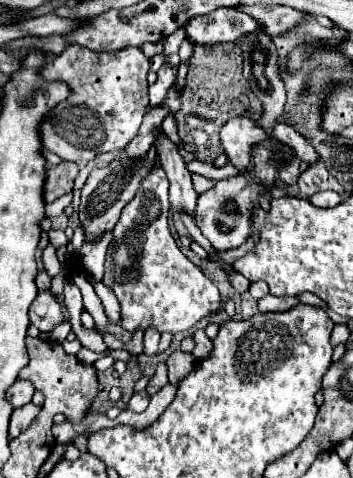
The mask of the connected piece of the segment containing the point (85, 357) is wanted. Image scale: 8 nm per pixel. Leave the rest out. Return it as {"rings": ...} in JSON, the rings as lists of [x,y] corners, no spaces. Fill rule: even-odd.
{"rings":[[[82,347],[80,351],[77,353],[77,357],[83,363],[94,364],[99,358],[108,354],[109,354],[109,349],[107,349],[102,353],[96,353],[85,347]]]}

